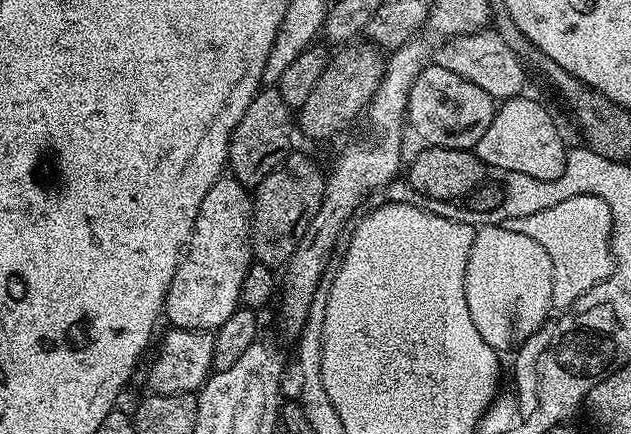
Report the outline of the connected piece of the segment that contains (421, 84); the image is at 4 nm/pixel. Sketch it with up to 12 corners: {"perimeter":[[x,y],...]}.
{"perimeter":[[428,63],[406,123],[433,148],[474,149],[497,101]]}

